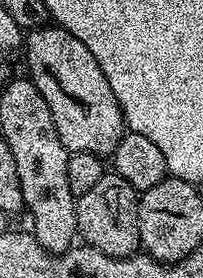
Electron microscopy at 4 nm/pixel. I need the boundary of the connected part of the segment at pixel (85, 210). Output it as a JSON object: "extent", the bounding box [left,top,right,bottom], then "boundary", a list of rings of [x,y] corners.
{"extent":[76,174,141,258],"boundary":[[[106,174],[99,178],[96,186],[91,186],[87,194],[76,197],[77,231],[80,239],[89,247],[114,258],[134,255],[141,248],[137,221],[138,199],[137,189],[121,176]]]}

